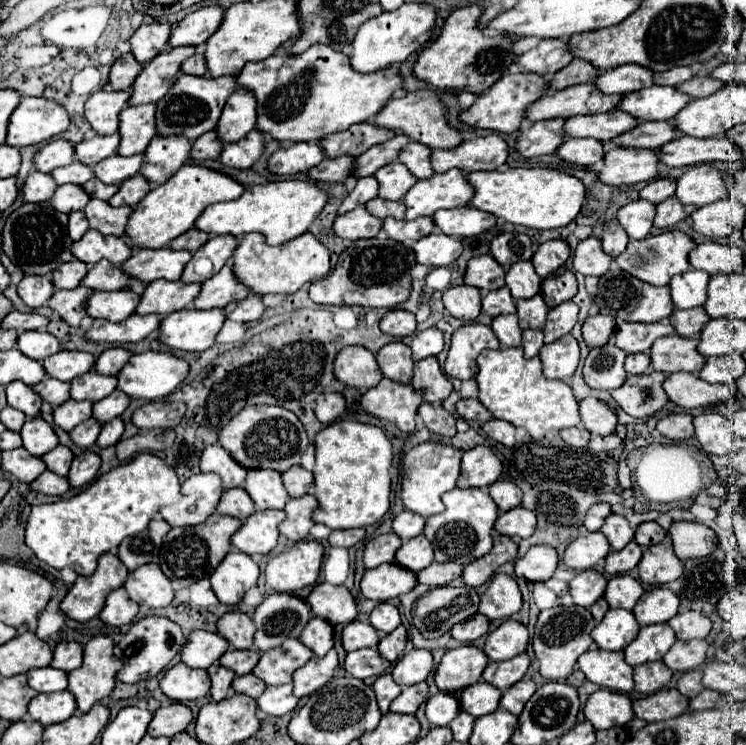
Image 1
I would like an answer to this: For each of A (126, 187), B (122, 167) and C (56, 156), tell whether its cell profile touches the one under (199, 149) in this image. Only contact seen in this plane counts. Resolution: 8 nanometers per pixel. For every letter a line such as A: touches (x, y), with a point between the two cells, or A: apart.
A: apart
B: apart
C: apart

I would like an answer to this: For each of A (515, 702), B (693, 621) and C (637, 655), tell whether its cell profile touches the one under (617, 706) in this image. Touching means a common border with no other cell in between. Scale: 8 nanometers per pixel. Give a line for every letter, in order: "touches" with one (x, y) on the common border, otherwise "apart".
A: apart
B: apart
C: apart

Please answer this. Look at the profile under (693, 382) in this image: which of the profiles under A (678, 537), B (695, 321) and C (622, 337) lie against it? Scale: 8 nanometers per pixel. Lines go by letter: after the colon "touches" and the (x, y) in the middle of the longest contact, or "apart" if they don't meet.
A: apart
B: apart
C: apart

